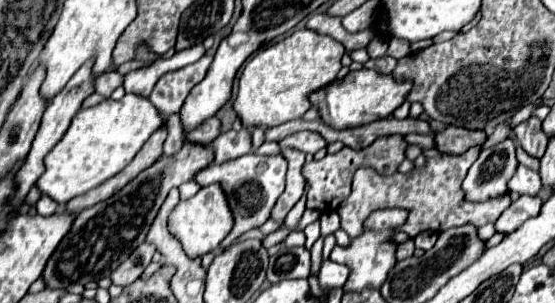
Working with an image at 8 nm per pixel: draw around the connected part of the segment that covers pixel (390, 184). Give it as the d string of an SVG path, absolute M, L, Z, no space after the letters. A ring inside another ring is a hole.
M481 146L470 148L461 156L443 156L443 158L429 158L427 166L423 170L413 170L411 174L401 174L395 172L391 176L379 176L371 168L359 168L353 178L353 190L347 200L341 202L337 208L339 218L341 218L341 228L353 238L359 236L363 230L365 218L377 210L377 208L407 208L409 214L409 228L401 228L407 232L411 238L421 234L423 230L447 230L453 226L461 224L475 224L483 226L487 222L495 222L501 212L511 204L509 196L493 198L483 204L473 204L463 200L463 190L461 190L461 178L465 178L465 172L475 162L481 151Z

